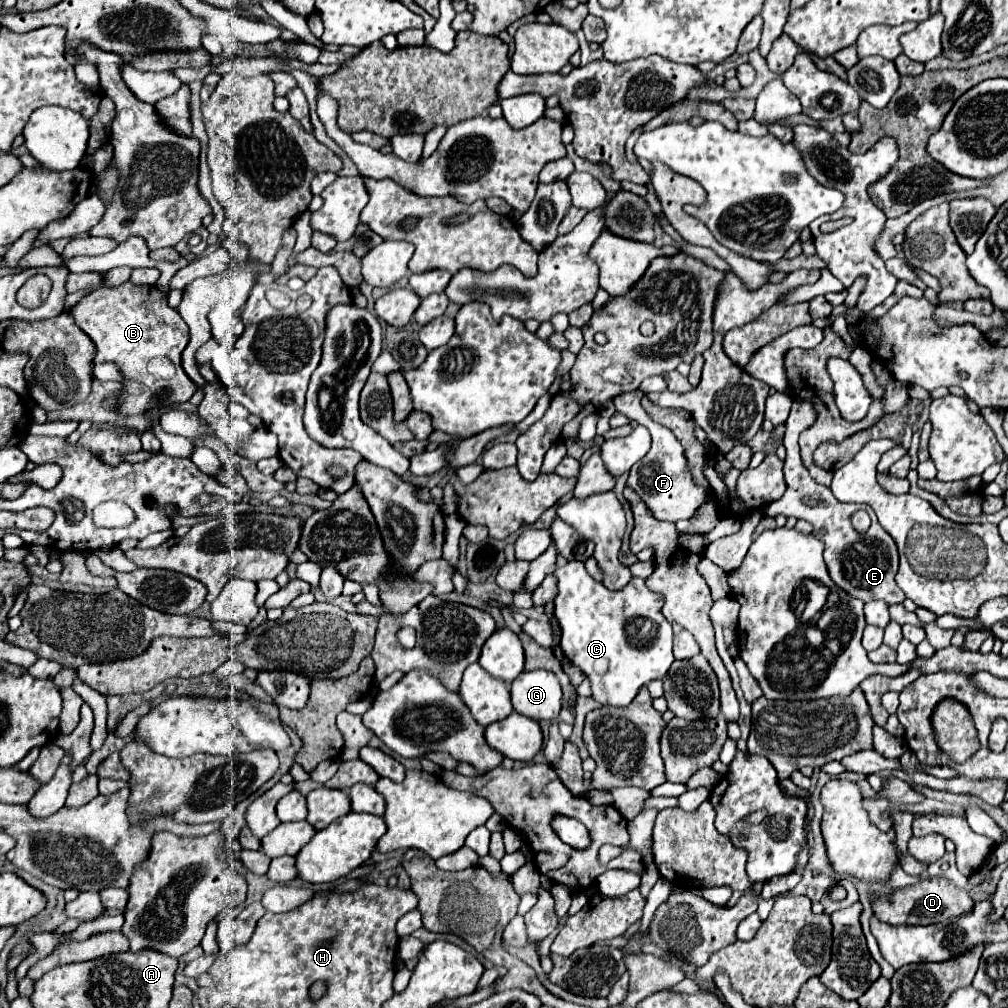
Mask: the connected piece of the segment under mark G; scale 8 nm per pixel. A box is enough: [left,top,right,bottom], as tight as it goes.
[511,671,561,721]

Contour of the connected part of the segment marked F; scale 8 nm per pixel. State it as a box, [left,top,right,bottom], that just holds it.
[615,391,707,521]

